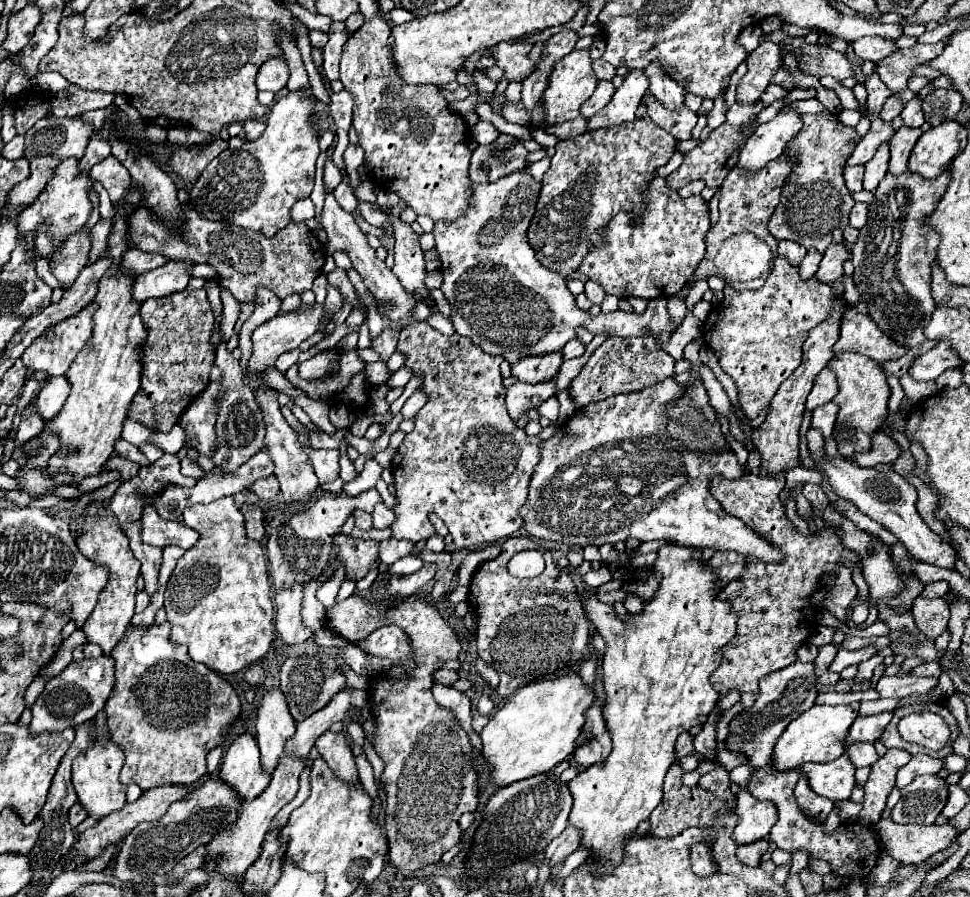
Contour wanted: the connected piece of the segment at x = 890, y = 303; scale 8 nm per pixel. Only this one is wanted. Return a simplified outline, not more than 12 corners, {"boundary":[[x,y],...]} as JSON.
{"boundary":[[888,173],[852,247],[870,317],[908,349],[906,375],[938,343],[928,225],[950,181]]}

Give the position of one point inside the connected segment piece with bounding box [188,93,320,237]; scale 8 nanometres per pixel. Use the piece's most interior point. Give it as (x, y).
(254, 187)

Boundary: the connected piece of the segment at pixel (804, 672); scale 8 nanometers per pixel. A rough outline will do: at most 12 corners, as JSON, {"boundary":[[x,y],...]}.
{"boundary":[[814,665],[762,677],[728,725],[726,751],[770,765],[770,747],[816,699]]}

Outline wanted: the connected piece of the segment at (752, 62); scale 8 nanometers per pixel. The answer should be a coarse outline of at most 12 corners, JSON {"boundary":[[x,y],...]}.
{"boundary":[[770,39],[748,55],[736,99],[760,99],[782,67],[782,47]]}

